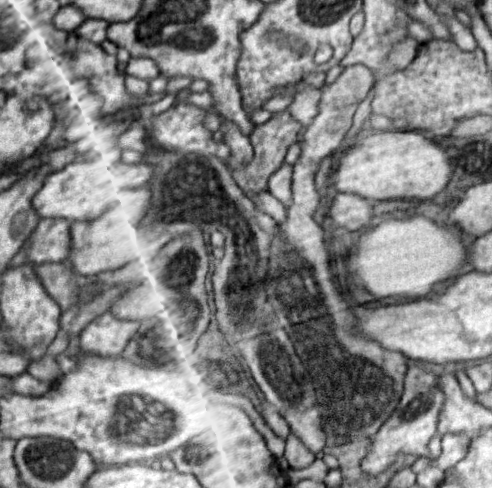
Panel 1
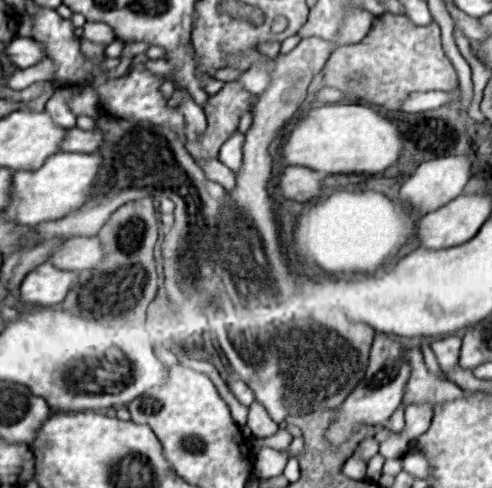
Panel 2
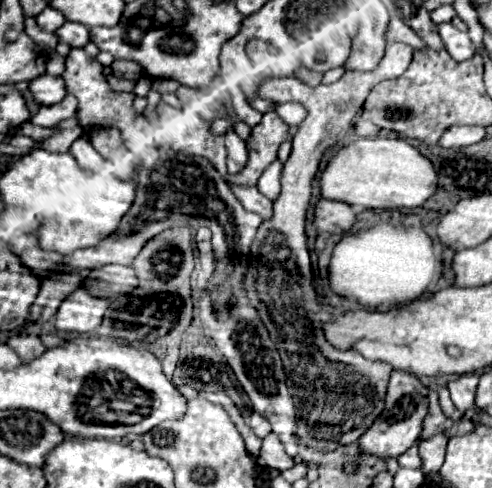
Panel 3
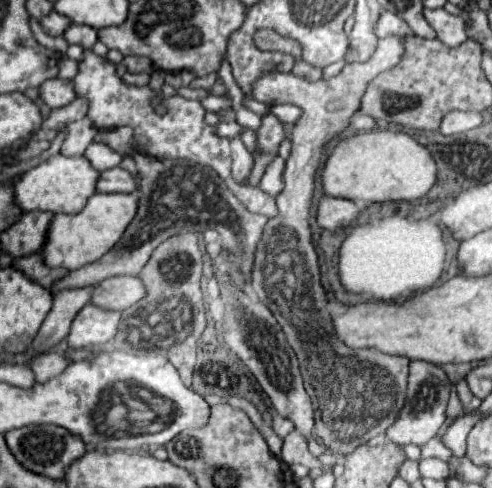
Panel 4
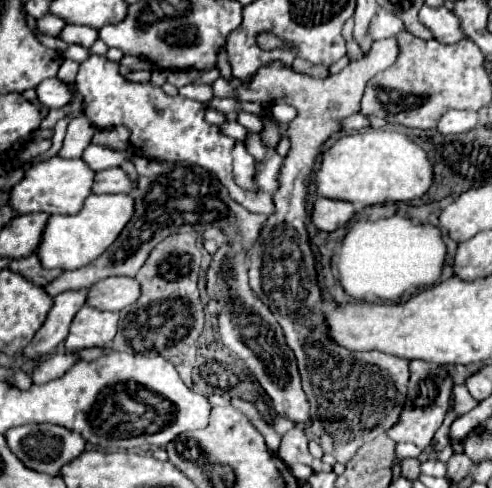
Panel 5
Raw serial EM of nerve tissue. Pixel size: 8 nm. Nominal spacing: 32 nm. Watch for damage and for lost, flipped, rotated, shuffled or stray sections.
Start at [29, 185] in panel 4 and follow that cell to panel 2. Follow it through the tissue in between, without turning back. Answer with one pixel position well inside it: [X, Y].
[23, 141]

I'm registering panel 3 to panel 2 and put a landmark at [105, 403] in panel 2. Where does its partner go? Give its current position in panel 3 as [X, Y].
[120, 432]

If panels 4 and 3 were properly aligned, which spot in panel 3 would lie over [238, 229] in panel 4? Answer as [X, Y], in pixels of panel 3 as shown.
[230, 226]

